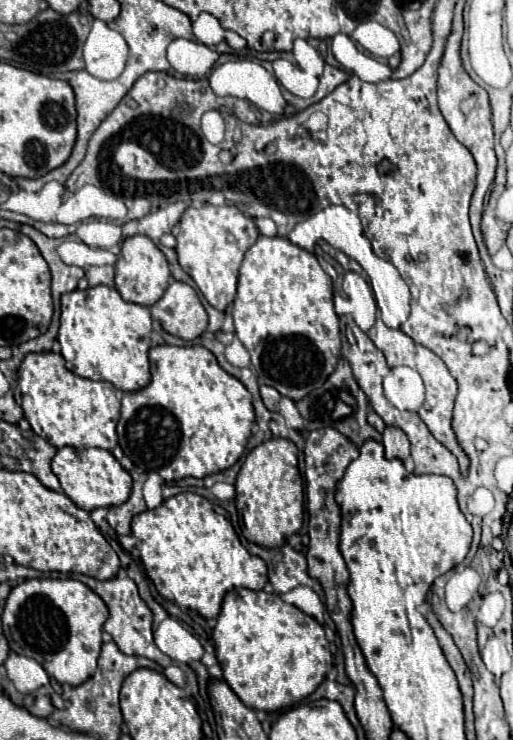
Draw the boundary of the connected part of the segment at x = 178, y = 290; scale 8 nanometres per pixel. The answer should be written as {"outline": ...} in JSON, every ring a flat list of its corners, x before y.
{"outline":[[173,281,151,307,153,319,171,335,185,341,197,339,207,329,207,313,193,287]]}

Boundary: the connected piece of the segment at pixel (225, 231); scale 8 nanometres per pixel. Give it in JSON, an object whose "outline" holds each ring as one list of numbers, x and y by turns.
{"outline":[[233,205,189,207,185,209,179,221,175,237,177,237,175,251,179,255,179,265,183,267,183,271,191,275,191,279,197,283,199,291,209,301,209,305,213,305,219,311,227,311,235,299,243,255,259,237,255,221,243,215]]}

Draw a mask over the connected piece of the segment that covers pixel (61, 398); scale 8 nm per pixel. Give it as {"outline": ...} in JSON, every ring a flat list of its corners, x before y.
{"outline":[[29,353,19,367,17,387,21,389,25,419,31,429,53,447,99,447,111,451,118,445,115,425,119,421,121,401,117,389,107,381,91,381,71,373,59,353]]}

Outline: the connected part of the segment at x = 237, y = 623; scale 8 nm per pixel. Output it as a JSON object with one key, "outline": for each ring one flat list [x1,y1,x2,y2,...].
{"outline":[[235,587,227,591,221,613,217,617,217,625,213,629,213,643,227,685,247,707,255,711,277,711,291,707,293,703,311,695,333,667,331,643,327,641,323,625,317,623,311,615,305,615,301,609,293,607,291,603,285,603,275,593,267,595,263,591,251,591,245,587]]}

